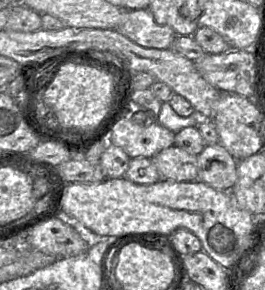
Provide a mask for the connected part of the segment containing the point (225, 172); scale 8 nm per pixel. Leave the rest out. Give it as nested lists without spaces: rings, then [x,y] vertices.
[[[220,143],[207,144],[197,158],[197,181],[230,192],[237,181],[238,161]]]

